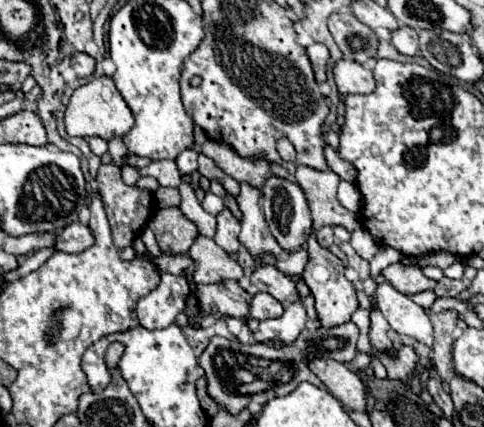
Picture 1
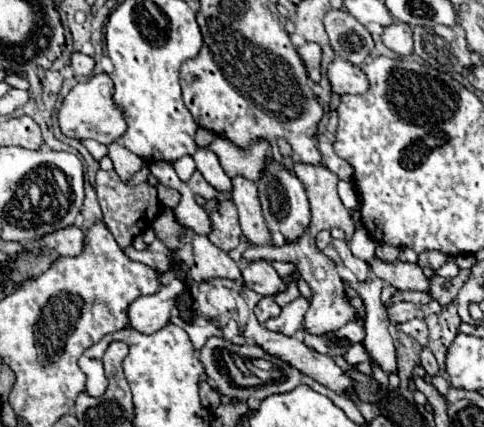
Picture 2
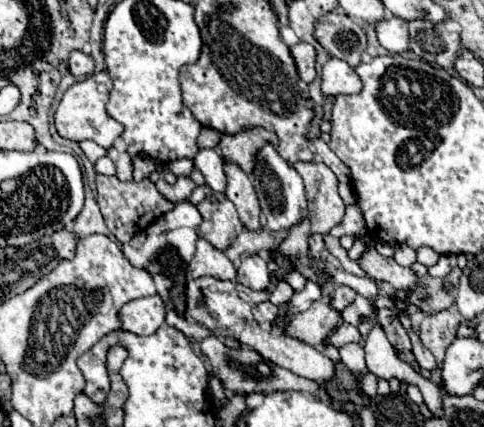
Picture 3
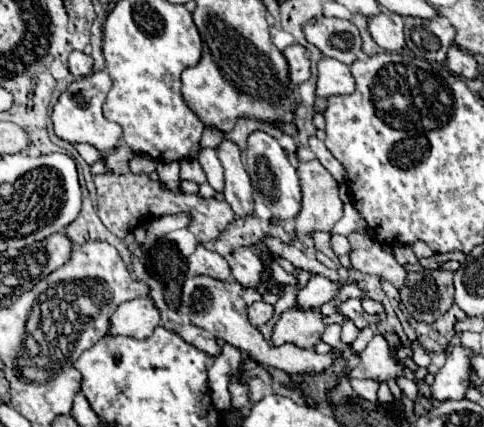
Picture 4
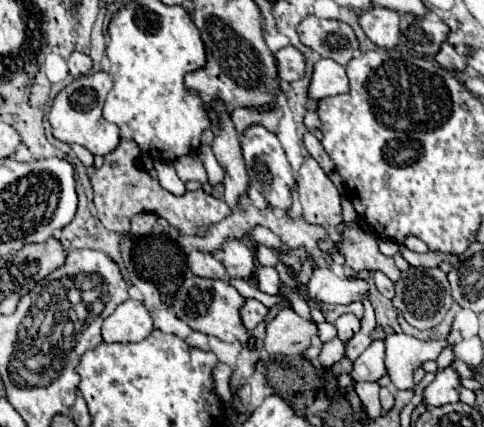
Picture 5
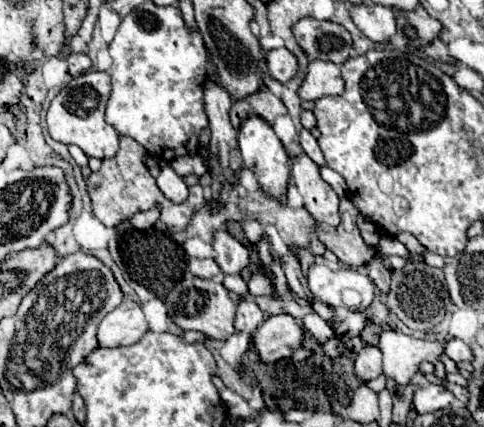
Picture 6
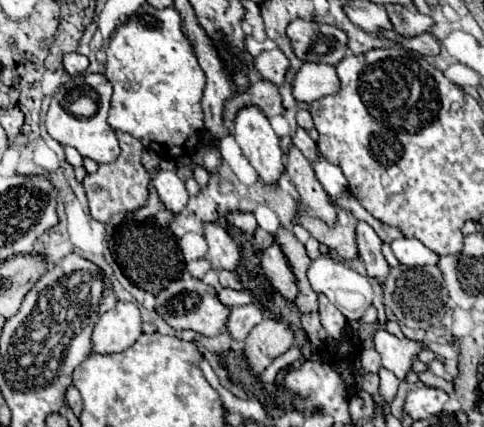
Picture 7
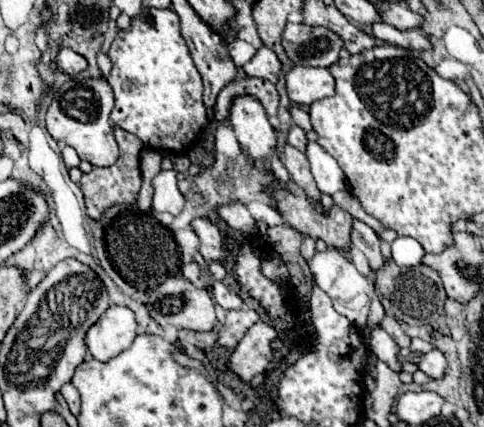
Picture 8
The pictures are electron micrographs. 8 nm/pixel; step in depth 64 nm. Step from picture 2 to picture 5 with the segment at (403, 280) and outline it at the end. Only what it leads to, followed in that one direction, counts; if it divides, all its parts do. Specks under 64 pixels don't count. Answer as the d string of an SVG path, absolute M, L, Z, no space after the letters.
M343 196L341 206L343 220L348 224L348 228L342 234L344 240L340 244L340 252L346 258L346 264L356 272L380 270L396 284L400 280L400 270L396 268L394 260L390 256L384 256L378 250L378 240L370 232L356 226L354 219L358 217L358 214L354 210L351 200Z

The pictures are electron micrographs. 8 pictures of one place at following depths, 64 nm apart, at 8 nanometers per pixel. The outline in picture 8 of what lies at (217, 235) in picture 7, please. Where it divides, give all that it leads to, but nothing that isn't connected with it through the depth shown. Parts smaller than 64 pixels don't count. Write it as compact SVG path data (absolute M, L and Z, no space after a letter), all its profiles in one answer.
M196 218L192 226L200 238L200 252L204 260L206 262L224 262L228 256L228 250L224 248L224 238L218 226L212 224L208 218Z

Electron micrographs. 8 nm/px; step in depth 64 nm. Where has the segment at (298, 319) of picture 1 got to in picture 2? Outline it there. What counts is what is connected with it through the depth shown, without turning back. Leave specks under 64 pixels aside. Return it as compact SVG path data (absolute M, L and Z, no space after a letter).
M296 298L294 302L288 302L282 308L282 314L278 318L272 318L272 320L264 322L266 330L280 332L284 336L294 336L304 326L304 314L306 314L308 306L310 304L308 304L306 298Z

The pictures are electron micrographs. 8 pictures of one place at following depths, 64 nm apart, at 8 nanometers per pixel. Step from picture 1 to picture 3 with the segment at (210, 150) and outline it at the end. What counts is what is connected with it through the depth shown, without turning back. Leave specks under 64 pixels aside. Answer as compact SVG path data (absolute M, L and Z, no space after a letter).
M252 128L234 136L222 136L218 148L222 152L224 162L236 164L246 174L252 174L256 166L256 156L266 144L278 144L278 136L264 128Z

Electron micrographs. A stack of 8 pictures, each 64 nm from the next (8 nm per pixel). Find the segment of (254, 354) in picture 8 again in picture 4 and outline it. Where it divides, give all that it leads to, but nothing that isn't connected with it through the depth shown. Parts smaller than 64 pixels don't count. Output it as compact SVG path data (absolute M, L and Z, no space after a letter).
M320 308L286 310L274 328L272 342L274 344L292 342L300 348L314 348L326 330L326 324L322 322L322 318L324 314L320 312Z

